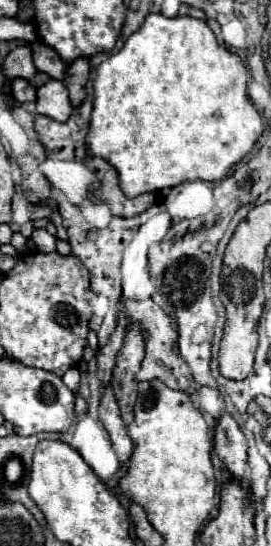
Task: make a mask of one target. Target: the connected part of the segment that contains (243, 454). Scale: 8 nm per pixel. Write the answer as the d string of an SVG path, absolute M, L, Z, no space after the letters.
M223 411L217 419L217 427L215 427L215 453L223 459L223 463L227 465L229 473L235 479L243 479L245 477L245 469L247 469L247 439L243 435L243 431L239 429L237 421Z

